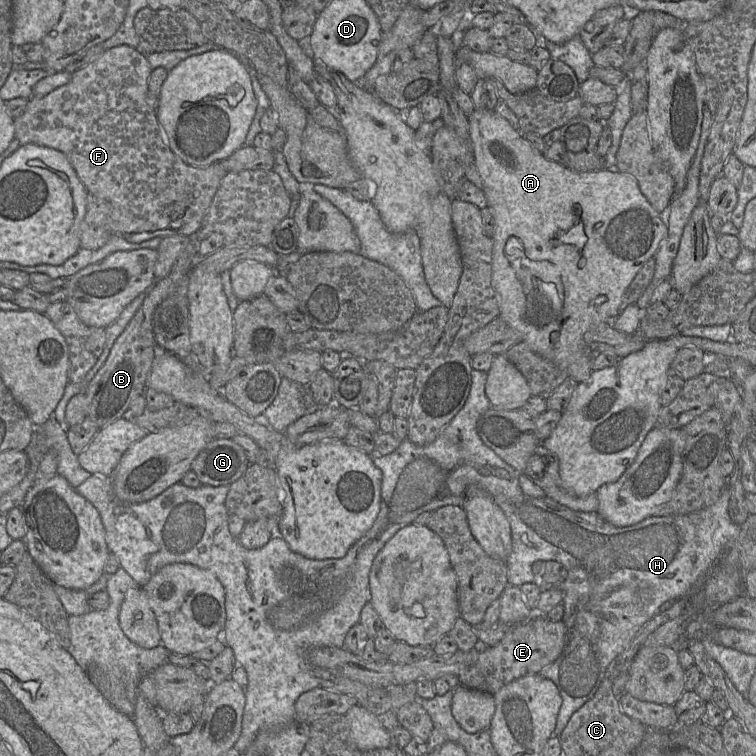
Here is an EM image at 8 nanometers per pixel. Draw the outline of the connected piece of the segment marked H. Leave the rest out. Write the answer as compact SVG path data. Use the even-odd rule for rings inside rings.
M472 369L471 388L465 404L454 416L454 418L450 421L450 423L445 428L443 428L443 430L438 434L435 441L433 441L432 443L425 446L418 446L412 443L408 438L405 438L401 440L400 445L393 453L385 456L372 455L375 466L382 472L380 510L371 528L356 543L353 544L353 546L349 549L349 551L343 558L339 559L315 560L304 557L300 554L293 552L282 537L272 537L266 545L259 549L244 548L240 544L239 540L233 537L229 531L228 525L230 514L226 508L225 501L230 489L230 485L210 486L202 484L198 488L192 488L179 482L170 486L161 494L159 494L158 496L149 501L142 503L128 503L120 500L116 496L111 477L92 474L87 480L80 484L76 488L76 490L81 496L89 500L98 510L102 518L103 525L105 527L107 546L110 552L116 555L120 562L121 567L116 573L108 577L106 591L109 594L110 603L106 609L100 611L92 610L86 614L79 616L68 616L68 623L71 634L71 644L67 651L73 656L75 661L85 671L91 664L96 664L100 666L108 675L112 684L118 686L119 688L124 688L127 697L135 704L136 693L138 690L137 687L140 679L143 676L152 673L154 670L156 670L163 664L169 662L169 657L171 653L162 645L153 649L145 649L139 647L135 645L133 642L131 642L129 638L125 635L119 624L119 612L121 605L124 601L126 592L132 588L144 587L146 584L150 582L151 578L162 567L172 563L190 563L200 568L213 572L225 589L226 622L222 634L222 640L224 641L226 646L229 646L233 650L238 666L242 666L247 672L248 676L248 685L245 688L245 707L242 719L242 730L237 742L234 744L234 748L236 748L240 753L243 754L244 752L247 751L249 746L252 744L256 736L261 731L278 730L286 727L287 725L295 721L294 719L295 702L298 699L298 697L302 693L320 686L318 679L312 673L312 669L314 666L311 666L306 660L306 652L311 647L319 646L342 648L344 640L350 628L355 624L359 623L363 607L365 606L366 603L371 602L369 574L375 557L382 550L385 544L399 530L412 524L415 521L415 519L424 512L435 511L447 505L463 507L465 502L466 489L469 486L474 485L484 490L492 497L494 502L502 509L503 513L505 514L506 518L509 521L511 527L512 550L509 556L507 557L505 564L507 566L507 580L510 585L520 587L525 583L534 583L535 575L532 570L532 565L535 561L538 560L543 562L557 561L560 564L562 564L567 570L567 577L565 581L563 581L556 587L553 587L552 585L548 584L544 584L540 587L541 591L545 591L551 588L558 588L563 592L562 604L564 606L564 614L562 621L565 624L567 630L565 646L560 656L553 663L545 666L539 672L540 676L548 678L555 683L562 697L562 704L558 713L556 727L554 730L554 735L559 737L564 728L566 727L572 714L576 712L583 704L585 704L595 695L596 691L599 689L606 675L606 671L609 668L610 664L630 646L639 629L642 628L642 626L654 616L654 614L658 611L659 607L663 603L676 598L687 597L690 599L690 602L691 598L696 598L697 594L703 589L704 584L708 578L708 574L713 572L713 568L719 565L725 553L727 553L727 551L736 544L740 536L741 527L734 524L729 517L728 504L730 500L730 490L727 485L722 489L718 499L712 505L706 508L703 508L690 514L653 516L637 524L627 527L616 527L607 522L606 520L604 520L600 515L598 515L597 512L590 513L574 511L567 508L566 506L563 506L553 501L547 496L543 498L533 498L524 494L519 485L520 473L514 468L512 468L505 461L503 461L492 449L485 445L477 433L476 427L479 417L491 407L491 404L485 393L486 380L487 372Z

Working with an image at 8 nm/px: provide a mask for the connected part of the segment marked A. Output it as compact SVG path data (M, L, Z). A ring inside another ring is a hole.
M488 108L475 109L468 117L469 136L474 163L483 182L482 191L487 200L495 225L492 235L492 286L499 304L499 317L521 336L521 342L540 356L550 360L578 383L586 381L592 372L593 352L584 341L584 334L601 323L613 324L620 314L619 306L630 283L643 265L657 252L661 242L667 237L668 228L663 215L659 214L642 194L636 179L615 169L601 169L577 172L557 162L551 161L536 150L518 130L506 119Z

